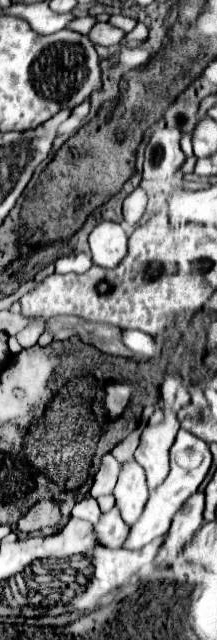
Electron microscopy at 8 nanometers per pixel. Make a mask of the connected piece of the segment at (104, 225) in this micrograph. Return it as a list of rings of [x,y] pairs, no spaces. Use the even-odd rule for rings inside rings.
[[[99,222],[89,236],[93,264],[101,268],[117,268],[127,256],[127,230],[117,222]]]

